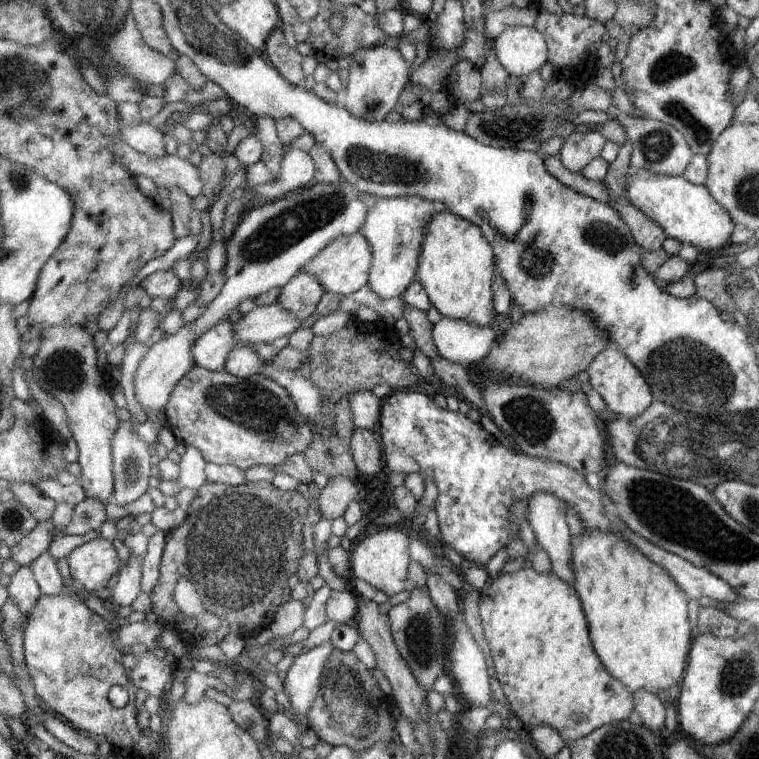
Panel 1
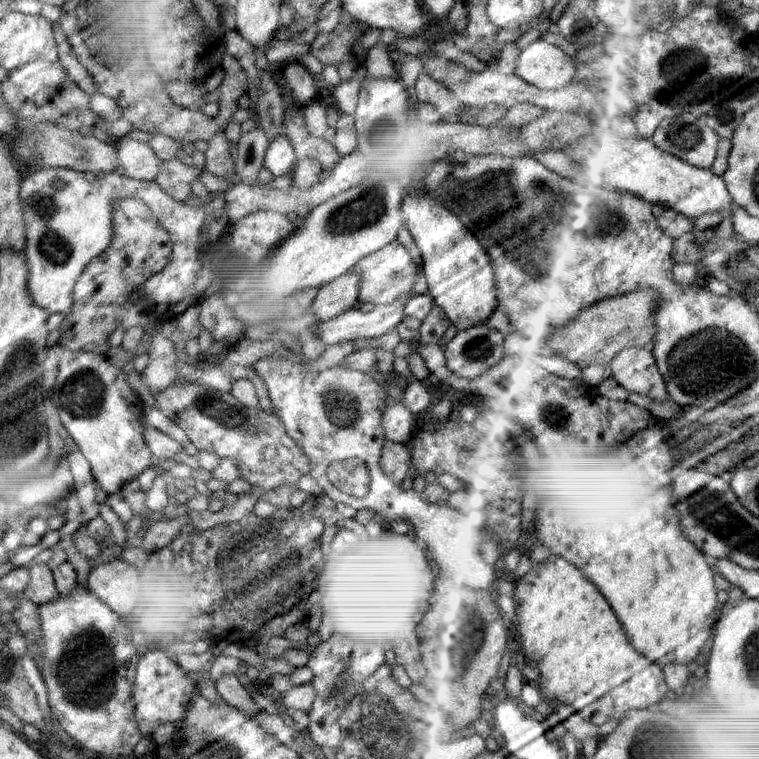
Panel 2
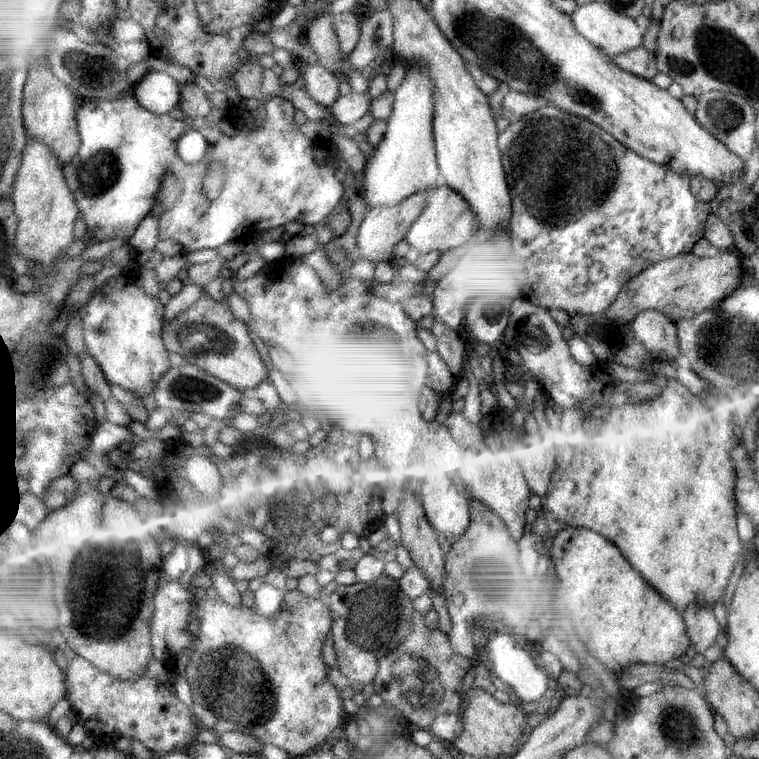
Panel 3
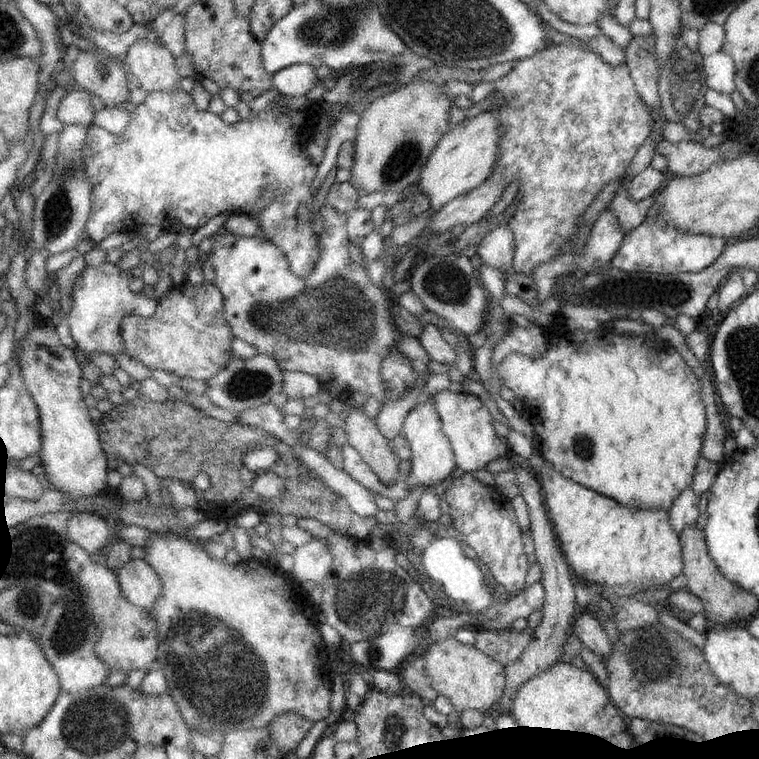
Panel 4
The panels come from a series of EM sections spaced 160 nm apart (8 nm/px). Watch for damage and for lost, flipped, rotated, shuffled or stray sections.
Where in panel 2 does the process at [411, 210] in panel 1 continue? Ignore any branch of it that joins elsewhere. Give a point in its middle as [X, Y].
[353, 326]

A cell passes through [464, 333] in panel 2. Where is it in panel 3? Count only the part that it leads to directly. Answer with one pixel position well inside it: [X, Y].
[486, 319]

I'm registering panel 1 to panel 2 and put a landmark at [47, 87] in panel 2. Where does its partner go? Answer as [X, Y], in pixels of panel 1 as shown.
[39, 63]

